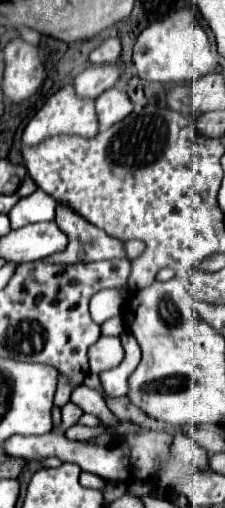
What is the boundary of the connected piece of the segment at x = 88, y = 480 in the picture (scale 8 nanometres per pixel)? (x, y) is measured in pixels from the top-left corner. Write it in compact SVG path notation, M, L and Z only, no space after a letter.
M83 471L83 473L81 473L79 481L81 481L81 485L83 485L83 487L91 487L91 489L99 489L99 491L103 491L103 489L105 489L105 485L107 485L107 481L105 481L105 479L101 479L99 475L87 473L87 471Z

